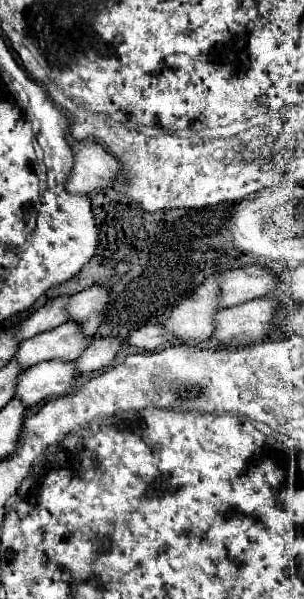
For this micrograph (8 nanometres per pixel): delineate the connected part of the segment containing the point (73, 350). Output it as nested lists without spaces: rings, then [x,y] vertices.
[[[66,321],[52,331],[44,331],[40,337],[26,339],[16,353],[16,359],[22,369],[50,359],[72,361],[80,357],[80,351],[84,351],[88,341],[92,341],[92,337],[84,339],[84,335],[80,335],[80,327],[76,327],[72,321]]]

